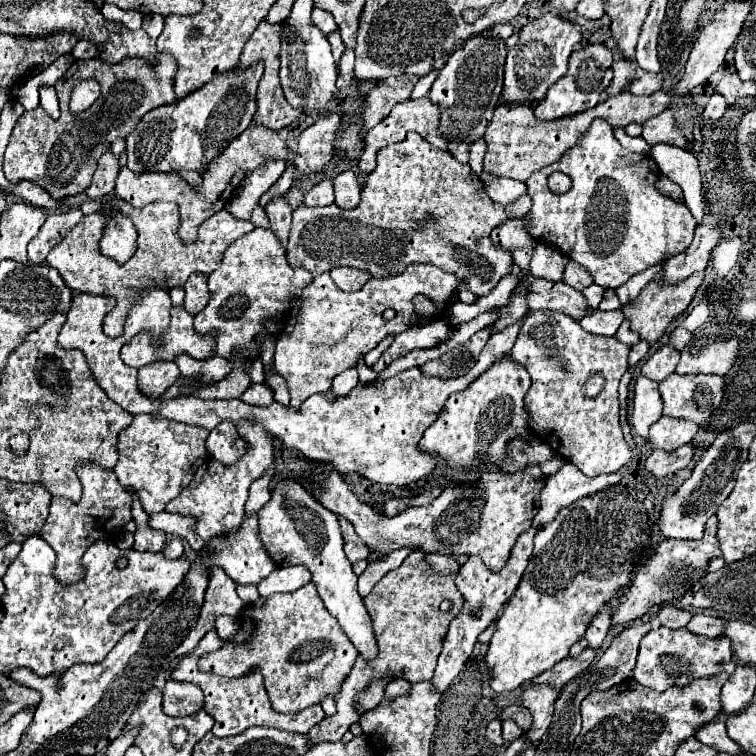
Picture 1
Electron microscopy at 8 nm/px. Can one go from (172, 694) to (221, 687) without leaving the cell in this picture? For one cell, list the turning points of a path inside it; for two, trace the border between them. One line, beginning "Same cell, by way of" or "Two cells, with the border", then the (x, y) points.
Two cells, with the border (170, 678), (172, 680), (179, 680), (180, 682), (189, 682), (195, 684), (197, 687), (200, 687), (201, 691), (204, 693), (203, 709)

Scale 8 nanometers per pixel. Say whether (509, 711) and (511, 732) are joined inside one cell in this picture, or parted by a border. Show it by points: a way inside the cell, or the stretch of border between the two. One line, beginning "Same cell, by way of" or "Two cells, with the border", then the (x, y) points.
Two cells, with the border (502, 721), (507, 719), (515, 720), (518, 723), (518, 726), (520, 726), (520, 728), (522, 728), (522, 730), (525, 733)

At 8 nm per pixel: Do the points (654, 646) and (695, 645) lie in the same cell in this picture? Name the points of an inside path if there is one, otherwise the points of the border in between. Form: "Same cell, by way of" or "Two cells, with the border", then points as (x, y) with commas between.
Same cell, by way of (675, 647)

